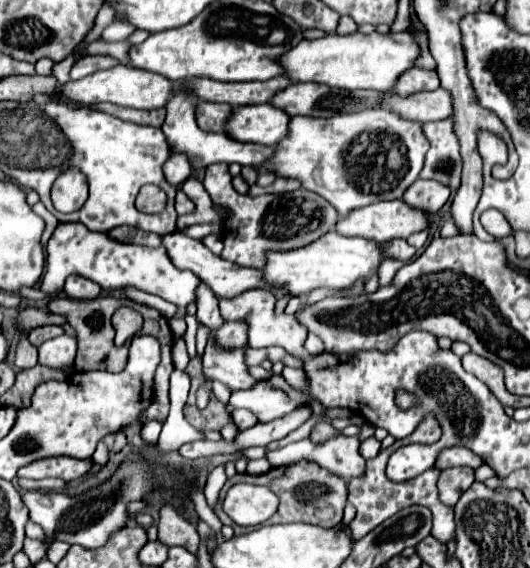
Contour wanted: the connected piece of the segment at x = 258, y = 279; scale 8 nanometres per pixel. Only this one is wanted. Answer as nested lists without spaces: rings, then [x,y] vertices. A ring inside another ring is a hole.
[[[174,232],[174,234],[162,236],[162,246],[166,248],[166,254],[170,256],[170,260],[174,262],[176,268],[180,268],[180,270],[192,270],[206,286],[210,286],[210,290],[214,292],[216,298],[234,298],[234,296],[242,294],[244,290],[250,290],[250,288],[266,288],[276,298],[282,298],[286,294],[286,292],[272,290],[272,286],[268,286],[262,280],[262,272],[258,272],[256,268],[236,266],[234,262],[228,262],[228,260],[212,254],[200,240],[194,240],[188,234],[184,234],[184,232]]]

